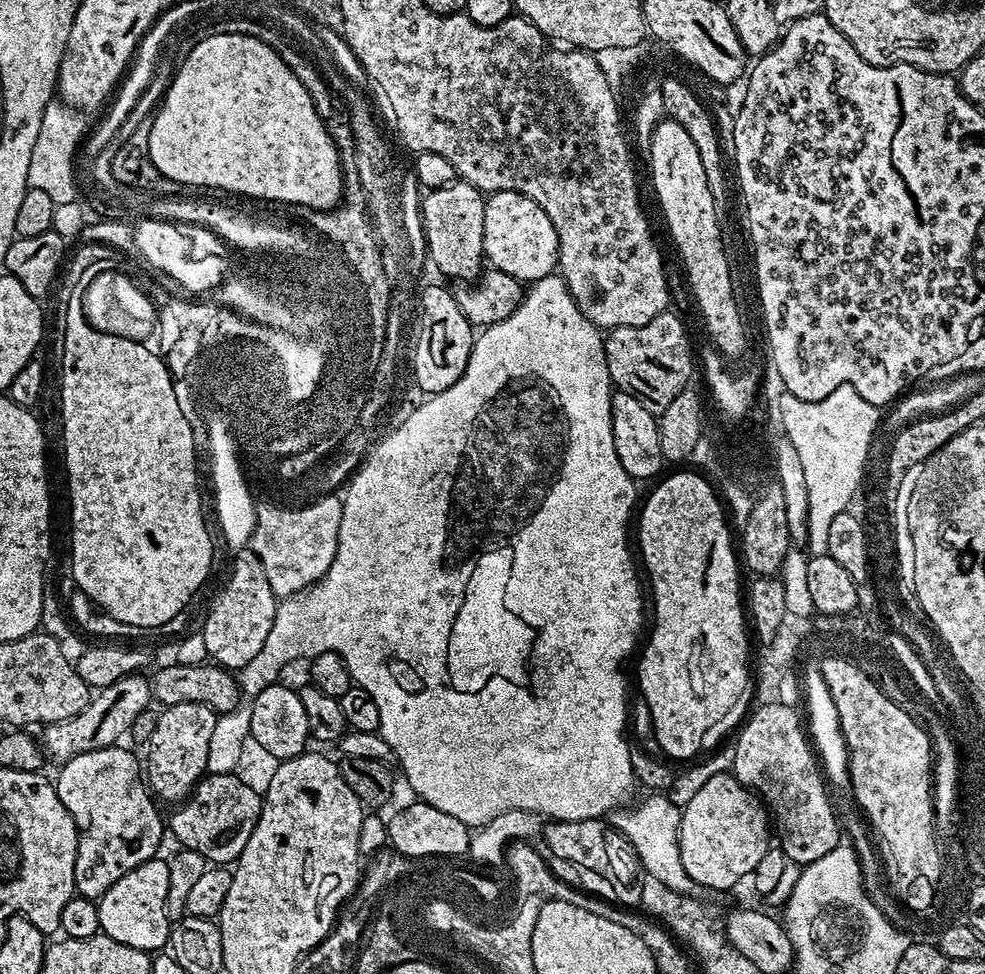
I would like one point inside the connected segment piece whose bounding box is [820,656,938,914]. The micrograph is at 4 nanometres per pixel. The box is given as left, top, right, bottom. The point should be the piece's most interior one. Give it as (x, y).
(887, 756)

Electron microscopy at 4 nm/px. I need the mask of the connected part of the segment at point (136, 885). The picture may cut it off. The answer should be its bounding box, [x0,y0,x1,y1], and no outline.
[96,859,170,954]

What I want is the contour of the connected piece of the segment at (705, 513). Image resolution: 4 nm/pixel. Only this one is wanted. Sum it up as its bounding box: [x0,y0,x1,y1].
[634,471,750,762]

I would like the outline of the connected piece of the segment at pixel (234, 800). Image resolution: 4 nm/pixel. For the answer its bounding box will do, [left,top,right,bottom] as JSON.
[170,772,261,866]

